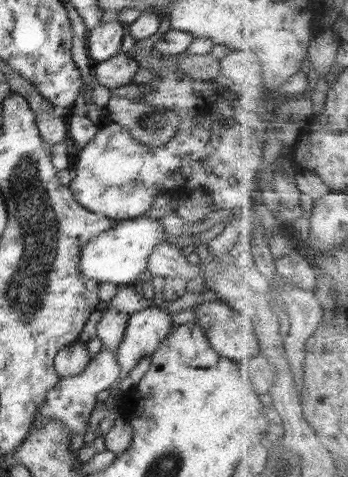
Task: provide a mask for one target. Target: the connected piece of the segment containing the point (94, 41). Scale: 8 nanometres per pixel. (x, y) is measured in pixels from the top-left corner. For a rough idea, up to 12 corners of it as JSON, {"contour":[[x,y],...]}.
{"contour":[[116,18],[87,31],[93,63],[122,51],[124,24]]}

